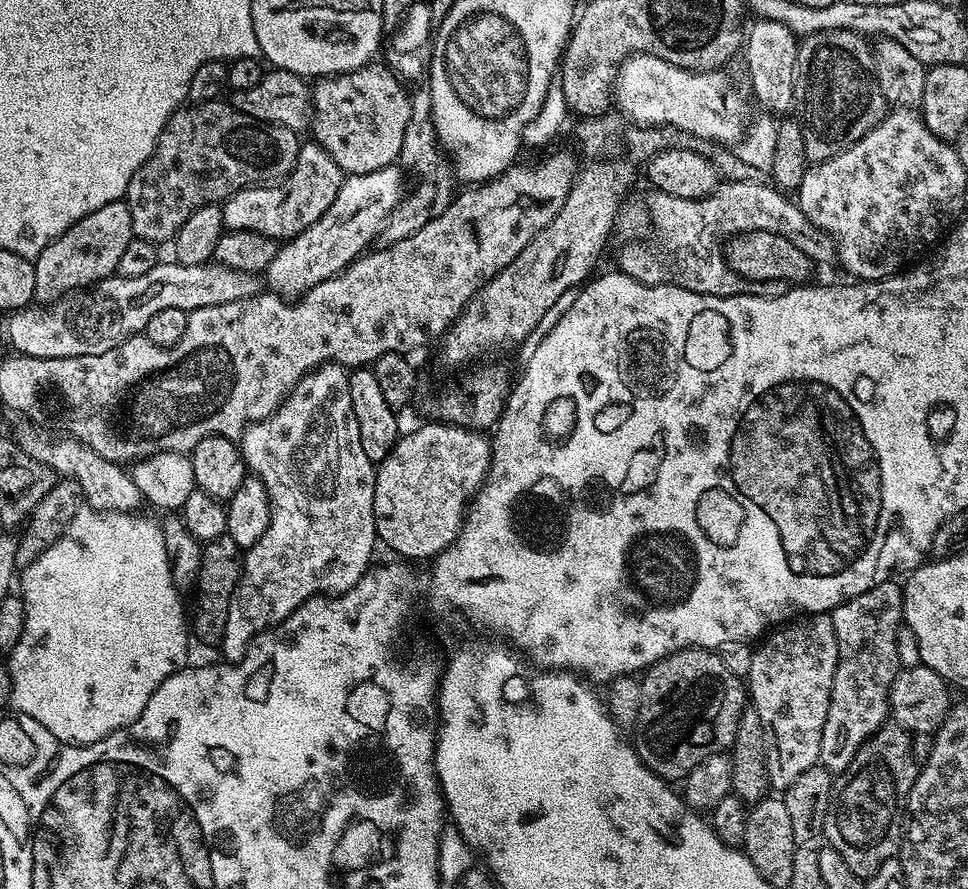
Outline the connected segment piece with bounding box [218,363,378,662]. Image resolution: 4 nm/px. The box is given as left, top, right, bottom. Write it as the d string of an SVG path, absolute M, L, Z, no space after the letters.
M321 364L307 376L303 376L295 388L285 396L284 401L280 403L273 416L269 416L267 420L253 422L244 429L244 434L238 441L238 447L244 455L247 471L251 475L257 476L268 487L268 498L272 502L272 513L270 514L270 522L266 526L266 534L262 534L262 538L258 542L254 542L254 546L247 548L242 556L243 568L240 571L240 581L237 582L233 596L230 598L224 636L218 645L219 651L224 651L223 659L228 662L239 662L246 654L248 645L259 632L265 632L268 628L275 628L290 614L294 614L307 600L312 599L313 596L339 594L350 590L362 579L364 573L369 571L370 565L373 563L373 561L371 562L372 551L378 548L376 527L374 526L376 468L373 460L366 458L366 453L362 451L362 442L358 438L358 422L354 418L354 410L350 406L348 372L341 365Z

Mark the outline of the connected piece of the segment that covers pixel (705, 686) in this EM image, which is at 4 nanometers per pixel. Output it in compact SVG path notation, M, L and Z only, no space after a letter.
M683 648L678 650L647 669L643 673L640 685L642 686L642 706L638 710L638 718L634 725L634 732L640 735L640 741L635 741L634 747L636 753L640 756L640 761L651 772L661 776L663 780L680 782L683 781L685 776L690 774L690 770L694 770L694 766L698 766L698 762L702 762L708 756L727 753L731 749L734 738L738 734L738 724L746 707L746 684L741 677L730 674L730 670L726 670L726 665L723 664L722 658L715 651L706 648Z

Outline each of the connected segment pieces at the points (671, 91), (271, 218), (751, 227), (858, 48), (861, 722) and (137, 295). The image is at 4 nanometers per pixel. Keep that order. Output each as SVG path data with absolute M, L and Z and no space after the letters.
M630 56L621 64L620 72L616 75L614 104L633 120L633 125L676 127L690 136L736 146L744 139L749 127L748 115L753 105L749 97L744 97L724 74L720 70L692 72L689 68L679 68L657 56Z
M315 142L305 143L295 168L283 180L243 188L223 201L225 229L254 230L277 242L287 242L293 236L302 234L302 230L314 226L314 222L330 210L330 202L338 198L338 190L345 179L346 173L340 169L338 162L334 162L334 158L330 158L330 154L326 154L324 148Z
M734 181L724 182L717 187L711 196L703 196L701 200L690 198L674 198L674 194L662 194L658 191L647 197L646 207L650 221L652 240L652 252L639 252L639 247L624 246L620 252L619 271L624 272L630 278L634 278L643 284L669 284L678 286L682 290L690 290L707 296L762 296L766 288L763 283L742 280L738 273L728 267L726 255L726 241L741 232L777 232L786 238L790 238L817 265L828 264L835 261L836 244L826 230L814 226L806 214L802 214L799 203L789 198L780 188L768 182Z
M826 30L803 37L796 59L799 71L820 72L820 81L808 92L802 127L805 154L813 165L834 158L852 144L857 144L874 126L884 121L890 105L878 86L873 71L874 52L869 41L850 30Z
M886 579L878 586L839 604L830 613L838 642L838 666L830 690L830 710L826 714L826 726L822 726L822 746L818 762L833 774L842 773L846 766L850 766L859 748L879 728L884 727L890 716L888 691L896 680L897 672L902 668L896 639L904 618L904 589L899 583L892 583L891 579Z
M157 262L154 270L149 270L147 274L141 274L135 278L113 274L90 288L81 288L79 292L70 292L60 300L51 301L50 306L29 306L9 311L5 315L8 317L4 320L4 336L12 347L11 351L21 356L49 360L50 358L78 358L106 354L106 350L114 350L114 346L126 342L132 336L141 335L146 322L150 322L150 318L154 318L154 314L159 314L161 310L186 310L190 313L206 306L222 306L226 302L254 298L259 296L261 291L262 280L255 272L234 270L215 262L198 266Z

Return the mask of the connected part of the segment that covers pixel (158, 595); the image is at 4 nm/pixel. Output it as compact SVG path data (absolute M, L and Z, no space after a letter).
M81 507L68 529L62 534L62 538L50 545L38 558L34 558L34 562L25 565L19 573L18 595L24 601L25 629L18 646L14 646L14 650L6 660L12 679L10 704L16 712L34 718L34 722L42 722L42 726L46 726L46 730L50 730L50 734L54 734L54 738L61 744L77 746L93 744L106 738L117 728L125 728L127 724L133 724L142 714L142 710L146 710L146 702L150 702L154 690L158 690L158 686L162 686L166 678L170 678L189 663L190 624L189 621L188 624L184 621L181 593L177 592L172 584L172 567L166 554L162 530L157 521L147 520L140 515L131 512L98 512L95 508Z

